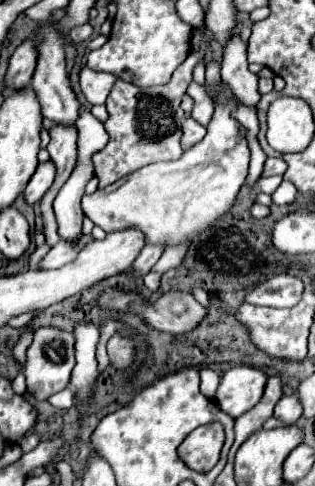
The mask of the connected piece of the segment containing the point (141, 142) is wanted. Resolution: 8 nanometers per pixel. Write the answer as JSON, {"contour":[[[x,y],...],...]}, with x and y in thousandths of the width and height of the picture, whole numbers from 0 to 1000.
{"contour":[[[641,56],[641,84],[629,105],[610,105],[590,126],[552,146],[540,171],[508,175],[508,179],[432,179],[400,167],[368,167],[343,204],[337,204],[337,224],[343,224],[343,249],[337,249],[337,270],[349,278],[349,290],[324,311],[305,311],[292,319],[298,335],[298,360],[311,364],[317,381],[337,385],[406,356],[425,356],[432,348],[502,335],[502,331],[546,331],[578,319],[571,302],[571,261],[584,249],[584,228],[571,224],[571,204],[590,191],[603,167],[610,167],[610,146],[629,130],[648,126],[654,101],[667,97],[667,84],[654,80],[654,60]]]}

